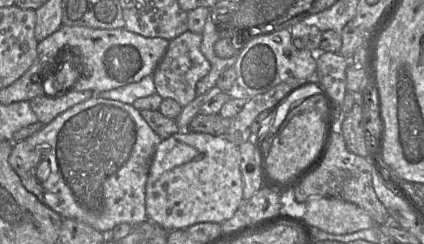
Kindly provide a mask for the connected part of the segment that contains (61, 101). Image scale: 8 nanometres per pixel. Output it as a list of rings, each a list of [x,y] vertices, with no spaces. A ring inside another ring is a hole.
[[[92,90],[71,91],[58,97],[35,97],[29,101],[38,121],[49,124],[58,115],[96,95]]]

